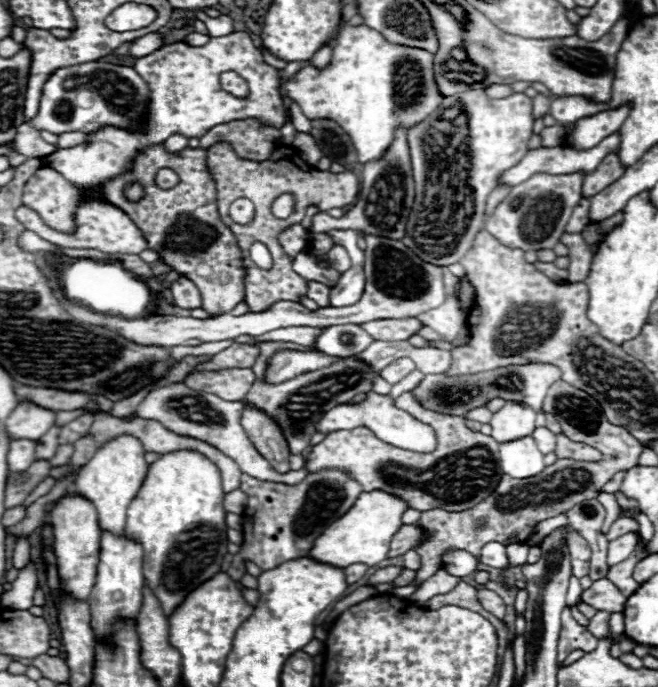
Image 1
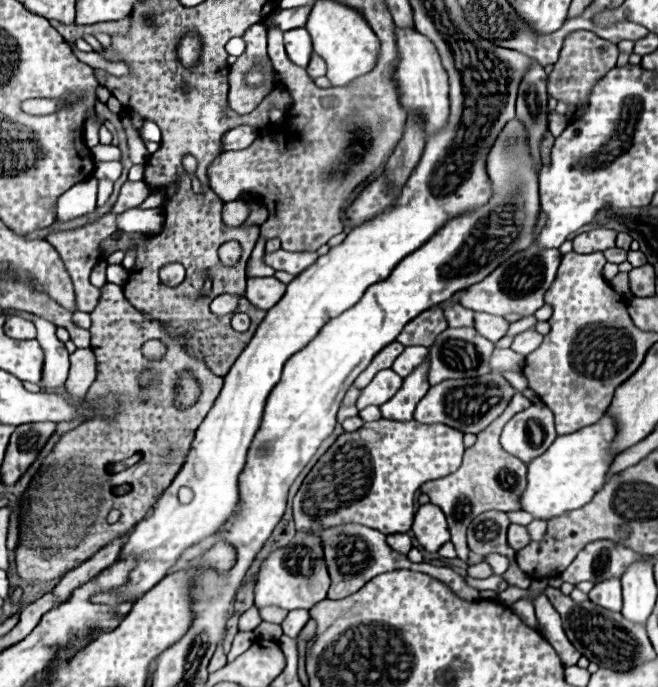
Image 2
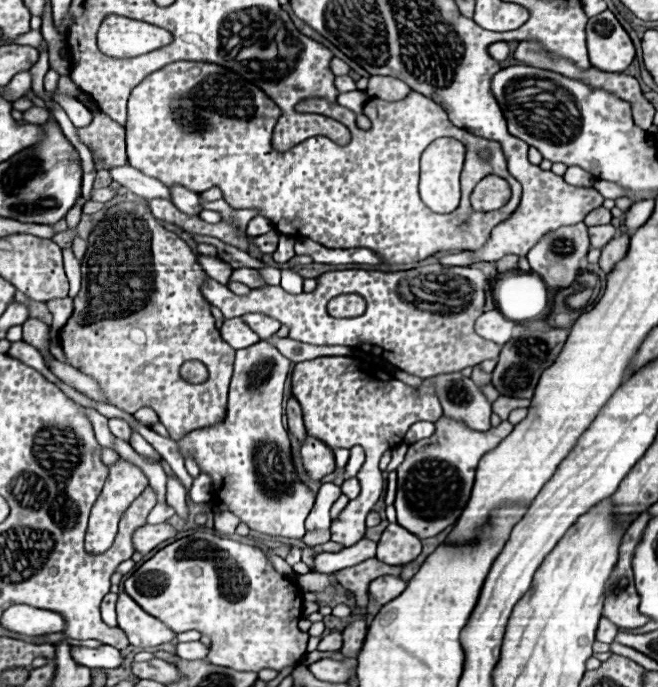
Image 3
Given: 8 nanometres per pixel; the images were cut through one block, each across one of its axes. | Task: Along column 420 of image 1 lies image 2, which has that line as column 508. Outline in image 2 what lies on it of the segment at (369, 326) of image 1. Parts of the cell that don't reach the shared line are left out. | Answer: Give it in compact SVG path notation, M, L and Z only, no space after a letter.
M476 314L474 316L474 328L480 336L488 338L490 342L498 342L506 330L508 330L510 322L506 322L502 316L492 316L492 314Z

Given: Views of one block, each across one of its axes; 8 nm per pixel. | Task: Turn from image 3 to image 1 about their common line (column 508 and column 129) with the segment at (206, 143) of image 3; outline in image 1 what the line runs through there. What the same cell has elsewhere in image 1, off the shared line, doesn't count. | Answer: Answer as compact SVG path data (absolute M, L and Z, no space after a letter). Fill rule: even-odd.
M150 146L138 154L134 166L134 172L118 176L104 186L106 198L128 212L136 226L144 230L142 234L148 240L148 248L156 250L164 264L192 278L202 294L204 310L212 316L230 312L244 300L244 264L234 234L218 216L216 186L206 166L206 150L184 148L178 154L168 154L164 146ZM160 168L172 168L180 182L170 190L158 188L154 176ZM132 182L140 182L144 188L144 196L138 202L130 202L124 196L126 184Z

